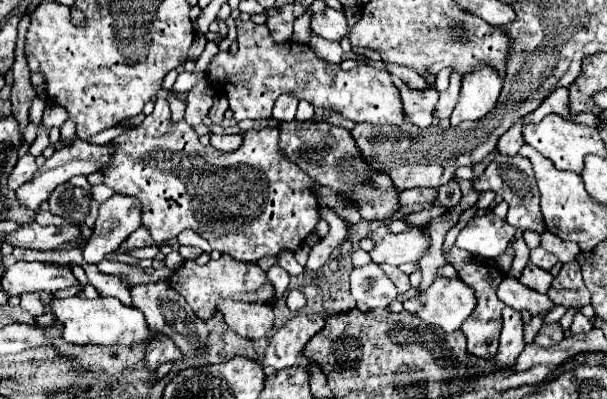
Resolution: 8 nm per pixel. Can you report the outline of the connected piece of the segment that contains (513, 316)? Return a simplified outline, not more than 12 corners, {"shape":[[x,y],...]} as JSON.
{"shape":[[502,309],[504,327],[496,367],[510,369],[524,351],[522,317]]}

